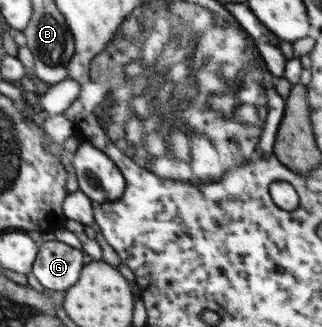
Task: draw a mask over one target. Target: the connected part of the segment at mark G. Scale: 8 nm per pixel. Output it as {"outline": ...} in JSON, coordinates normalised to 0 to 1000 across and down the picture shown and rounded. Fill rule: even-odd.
{"outline":[[[140,719],[121,743],[99,832],[137,881],[177,896],[220,881],[245,856],[258,817],[252,761]]]}

